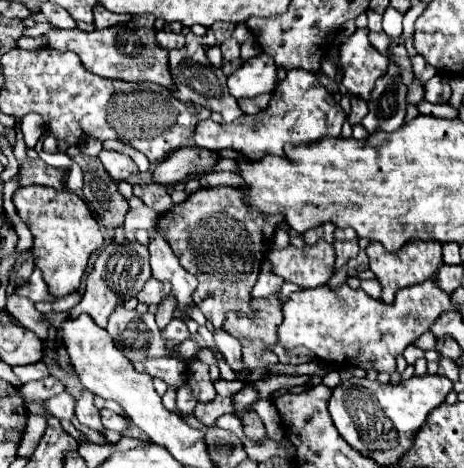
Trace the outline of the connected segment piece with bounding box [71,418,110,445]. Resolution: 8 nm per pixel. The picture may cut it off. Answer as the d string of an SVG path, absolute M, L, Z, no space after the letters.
M72 418L71 422L78 430L80 430L88 438L89 441L101 445L110 445L110 443L106 442L106 440L104 440L104 438L100 436L100 433L94 431L93 429L88 428L83 424L80 424L80 422L76 420L76 418Z

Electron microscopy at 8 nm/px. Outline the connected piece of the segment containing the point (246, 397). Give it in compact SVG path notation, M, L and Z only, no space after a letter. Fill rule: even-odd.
M244 386L240 392L234 394L234 408L236 408L234 414L242 416L244 412L248 412L256 398L258 398L258 392L252 386Z

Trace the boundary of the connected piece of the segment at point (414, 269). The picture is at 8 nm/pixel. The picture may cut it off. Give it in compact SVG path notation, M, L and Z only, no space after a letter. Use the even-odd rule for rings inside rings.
M410 240L394 254L388 252L382 244L370 242L366 248L366 254L370 258L370 270L376 274L376 280L382 284L382 300L386 304L394 302L394 296L400 288L420 284L420 282L432 278L432 274L442 266L442 244L436 240L426 240L426 242L424 240Z

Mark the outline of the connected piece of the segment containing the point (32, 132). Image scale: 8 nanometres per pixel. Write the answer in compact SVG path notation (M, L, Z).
M26 114L20 122L20 130L24 132L24 140L26 140L26 146L28 148L34 148L36 142L40 140L40 136L44 134L46 126L44 126L44 120L36 114Z

